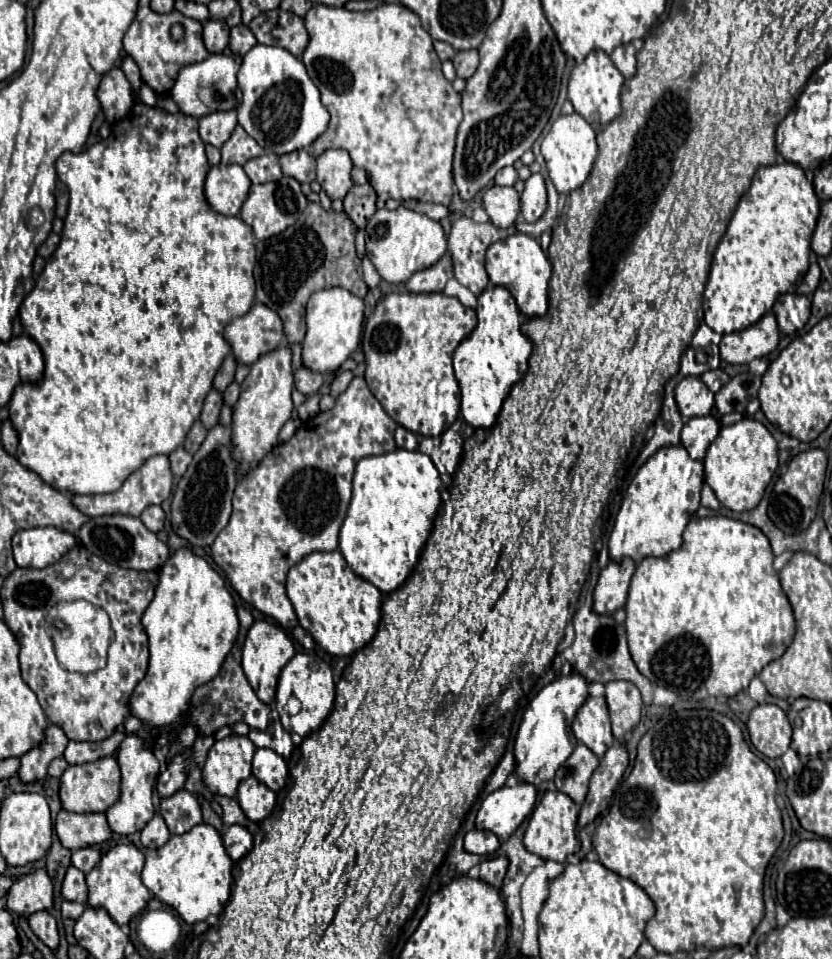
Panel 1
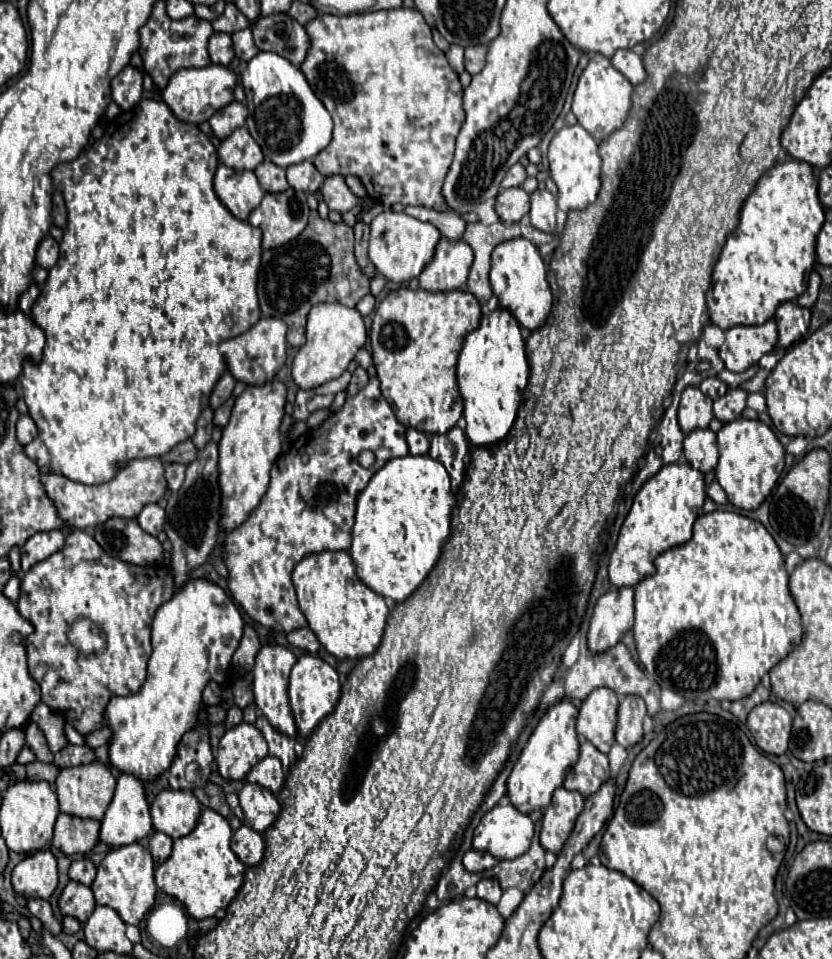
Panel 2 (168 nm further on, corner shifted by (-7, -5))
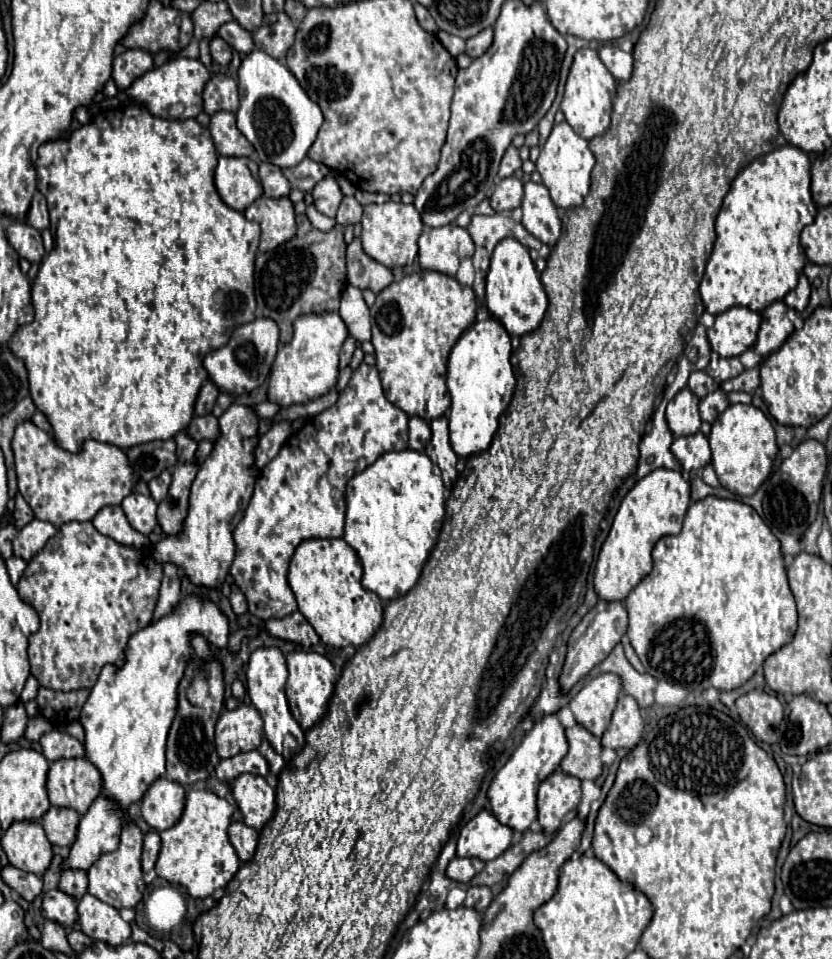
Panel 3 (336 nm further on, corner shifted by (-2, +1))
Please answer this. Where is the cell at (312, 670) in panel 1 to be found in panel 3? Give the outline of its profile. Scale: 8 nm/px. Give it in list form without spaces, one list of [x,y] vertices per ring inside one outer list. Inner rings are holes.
[[[305,651],[289,653],[287,669],[289,669],[289,677],[287,677],[285,693],[287,693],[289,709],[291,709],[293,717],[297,719],[297,723],[307,731],[311,725],[315,725],[325,715],[329,697],[331,697],[335,681],[337,681],[337,673],[327,657],[323,657],[319,653],[305,653]]]

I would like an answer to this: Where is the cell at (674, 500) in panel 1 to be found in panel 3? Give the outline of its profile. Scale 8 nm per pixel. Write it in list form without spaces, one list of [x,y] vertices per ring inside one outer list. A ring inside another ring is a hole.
[[[655,469],[639,479],[625,495],[615,515],[611,531],[599,551],[595,565],[595,593],[605,601],[623,601],[627,593],[651,571],[653,545],[665,535],[677,535],[683,525],[687,507],[691,505],[691,485],[679,471]]]

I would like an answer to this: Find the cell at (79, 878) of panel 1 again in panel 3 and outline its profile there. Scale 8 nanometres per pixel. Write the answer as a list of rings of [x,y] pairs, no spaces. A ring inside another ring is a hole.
[[[51,889],[43,895],[43,905],[41,905],[43,917],[51,921],[59,921],[65,927],[71,927],[79,913],[77,913],[77,899],[73,895],[67,895],[61,889]]]

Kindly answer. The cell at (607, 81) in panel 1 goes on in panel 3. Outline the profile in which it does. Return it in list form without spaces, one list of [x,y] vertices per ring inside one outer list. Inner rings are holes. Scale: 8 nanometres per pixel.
[[[589,47],[579,49],[575,55],[575,61],[571,65],[571,73],[569,73],[569,79],[565,85],[565,95],[561,101],[561,111],[565,113],[565,121],[575,129],[575,133],[579,133],[587,141],[597,135],[603,135],[609,127],[615,91],[617,91],[617,79],[603,65],[597,51],[593,51]]]

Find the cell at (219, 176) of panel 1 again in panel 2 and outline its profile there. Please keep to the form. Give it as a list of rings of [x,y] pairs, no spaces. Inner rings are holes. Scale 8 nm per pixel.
[[[218,165],[214,189],[228,211],[242,221],[248,219],[250,211],[256,209],[264,197],[254,171],[236,171],[226,165]]]

